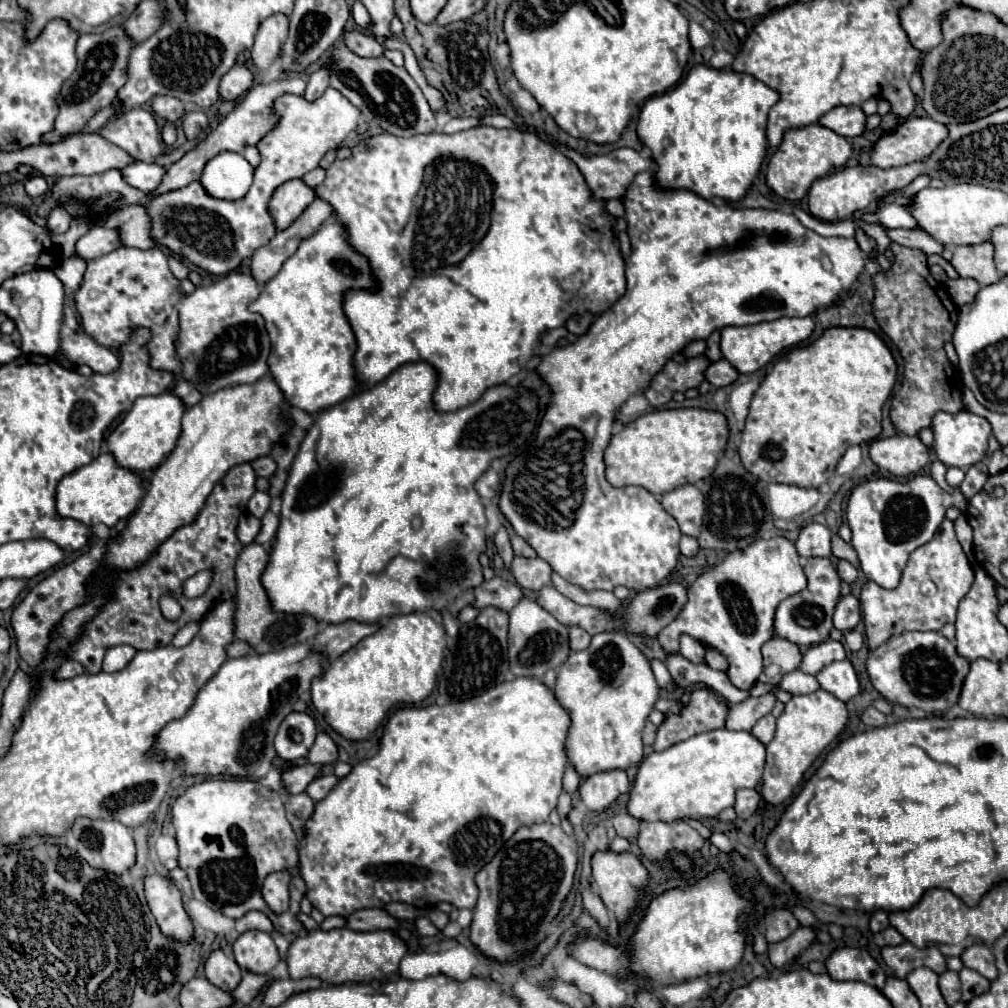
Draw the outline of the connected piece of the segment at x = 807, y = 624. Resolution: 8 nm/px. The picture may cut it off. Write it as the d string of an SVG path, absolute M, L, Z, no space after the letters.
M809 557L807 563L803 565L803 571L809 583L801 593L781 601L775 613L775 633L801 647L807 647L817 645L829 637L829 631L833 629L833 611L841 597L841 579L833 563L821 557Z

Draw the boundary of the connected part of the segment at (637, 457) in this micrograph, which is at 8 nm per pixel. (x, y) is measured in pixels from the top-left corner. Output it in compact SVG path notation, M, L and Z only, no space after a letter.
M663 409L651 411L627 423L605 449L605 475L613 487L639 485L653 495L663 495L687 483L709 477L717 455L727 443L727 419L705 409Z

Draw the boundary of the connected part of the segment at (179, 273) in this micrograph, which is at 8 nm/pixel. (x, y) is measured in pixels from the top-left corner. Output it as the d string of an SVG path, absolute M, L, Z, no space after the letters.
M175 255L169 257L169 269L173 271L173 275L177 279L187 279L189 277L189 267L179 257L175 257Z

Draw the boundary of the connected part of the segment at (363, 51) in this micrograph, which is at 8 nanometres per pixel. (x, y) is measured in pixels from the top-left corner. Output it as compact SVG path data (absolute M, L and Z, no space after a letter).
M349 31L345 33L345 45L361 55L361 57L381 57L383 55L383 45L377 43L377 39L369 33L361 33L361 31Z

